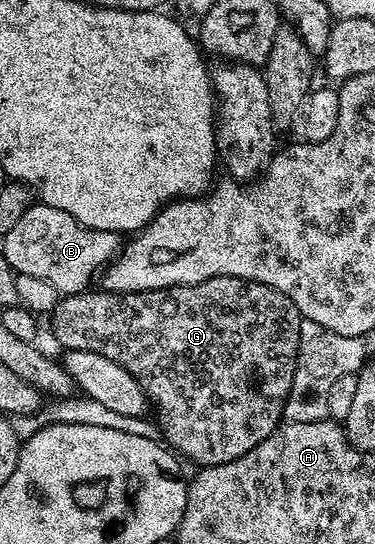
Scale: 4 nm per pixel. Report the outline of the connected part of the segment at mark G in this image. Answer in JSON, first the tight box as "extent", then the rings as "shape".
{"extent":[51,276,302,468],"shape":[[[215,276],[206,282],[177,288],[153,288],[147,292],[123,294],[104,292],[102,298],[104,298],[105,316],[60,316],[61,314],[56,314],[51,317],[51,320],[53,319],[52,332],[56,335],[57,342],[61,344],[61,349],[90,350],[94,354],[103,354],[105,358],[110,358],[110,362],[118,362],[118,366],[126,369],[142,386],[154,412],[156,408],[155,419],[158,421],[160,435],[171,451],[179,454],[185,461],[186,459],[193,460],[196,466],[209,468],[226,462],[234,462],[234,458],[242,458],[242,454],[254,450],[258,442],[262,442],[275,428],[280,427],[284,415],[284,403],[288,400],[294,382],[296,351],[300,342],[302,319],[298,306],[294,306],[294,302],[286,298],[286,294],[253,280],[243,280],[233,276]]]}

